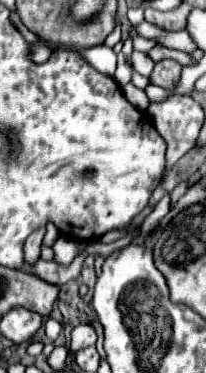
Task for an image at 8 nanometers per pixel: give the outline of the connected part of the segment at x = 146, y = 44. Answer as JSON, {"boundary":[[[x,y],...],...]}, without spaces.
{"boundary":[[[134,27],[130,29],[130,37],[134,39],[134,49],[136,49],[136,51],[144,51],[144,53],[146,53],[146,51],[150,51],[150,49],[156,45],[154,39],[142,39],[142,37],[138,37],[136,31],[134,31]]]}

